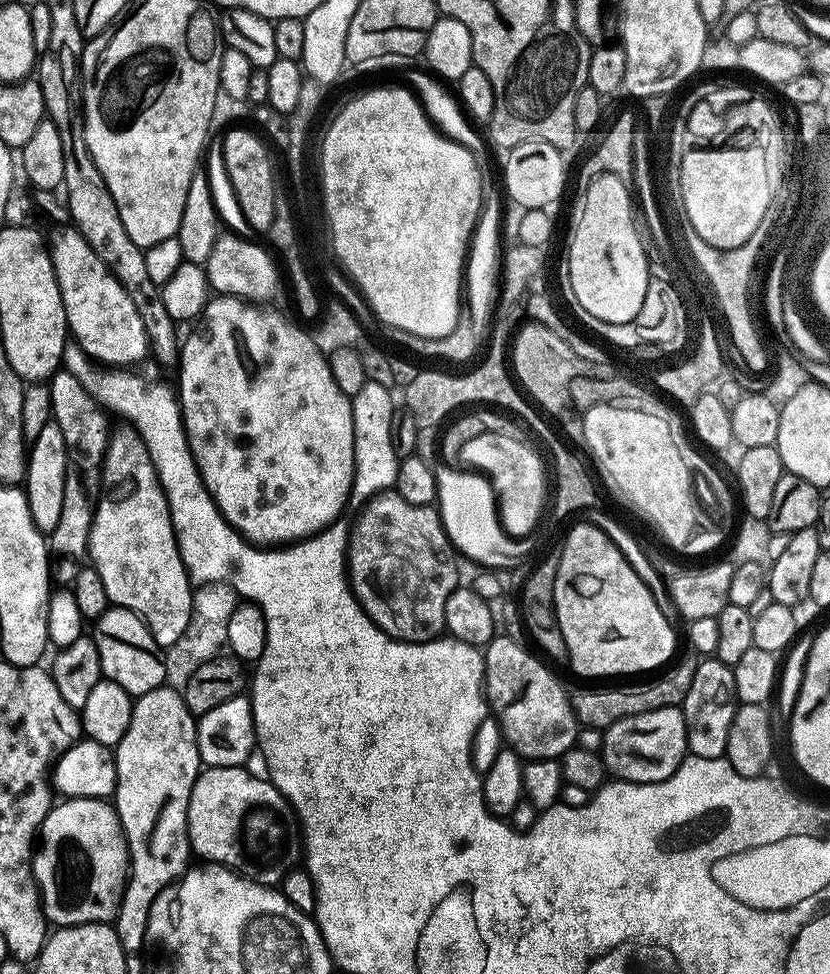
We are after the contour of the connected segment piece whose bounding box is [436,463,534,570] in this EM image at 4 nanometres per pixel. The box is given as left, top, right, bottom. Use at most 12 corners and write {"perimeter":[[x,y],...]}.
{"perimeter":[[441,463],[436,499],[448,539],[503,569],[534,542],[513,534],[492,473]]}

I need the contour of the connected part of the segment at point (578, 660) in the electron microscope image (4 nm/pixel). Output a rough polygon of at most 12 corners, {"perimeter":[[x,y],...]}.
{"perimeter":[[592,522],[558,555],[578,675],[655,673],[677,629]]}

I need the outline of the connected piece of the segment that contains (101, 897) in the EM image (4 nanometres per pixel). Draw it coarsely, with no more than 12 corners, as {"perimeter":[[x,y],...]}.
{"perimeter":[[107,799],[53,803],[32,871],[49,925],[115,921],[128,840]]}

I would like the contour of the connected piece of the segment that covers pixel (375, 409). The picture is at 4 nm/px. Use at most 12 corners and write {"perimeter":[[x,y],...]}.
{"perimeter":[[368,382],[351,397],[357,489],[391,489],[400,460],[393,393]]}

